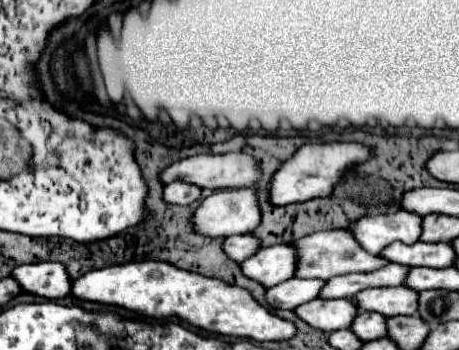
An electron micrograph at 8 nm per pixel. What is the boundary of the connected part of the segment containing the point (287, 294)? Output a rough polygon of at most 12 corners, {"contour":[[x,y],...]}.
{"contour":[[287,279],[269,287],[265,299],[295,309],[321,291],[323,281]]}

